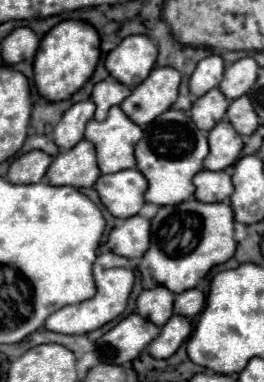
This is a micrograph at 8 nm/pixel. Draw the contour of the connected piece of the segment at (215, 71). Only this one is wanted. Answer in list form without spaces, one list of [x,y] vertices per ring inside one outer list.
[[[210,55],[196,65],[196,71],[190,77],[190,93],[200,97],[208,93],[212,87],[218,87],[224,75],[224,61],[218,55]]]

